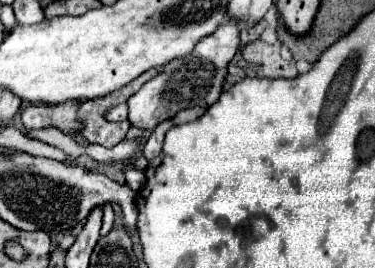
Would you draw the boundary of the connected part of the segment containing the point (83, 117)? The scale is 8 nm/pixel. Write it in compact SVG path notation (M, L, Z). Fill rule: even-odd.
M150 69L146 73L142 73L138 79L130 81L128 85L124 85L122 89L102 97L102 99L94 99L94 101L86 101L78 107L78 121L82 123L82 129L78 131L88 143L98 143L104 147L114 147L120 141L124 141L130 123L128 121L120 121L120 123L110 123L106 121L104 113L110 111L112 107L126 103L128 97L132 97L146 81L150 81L154 75L158 75L156 69Z

